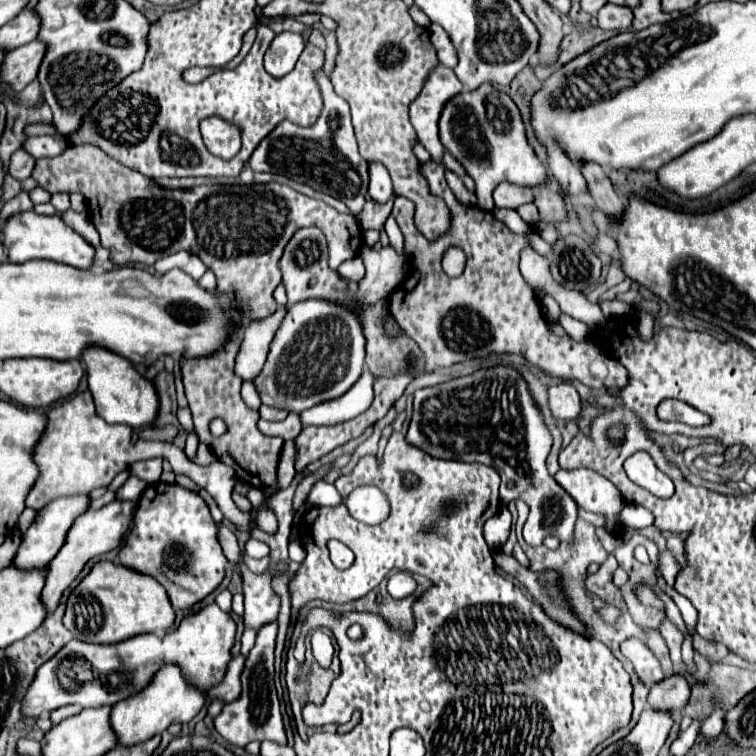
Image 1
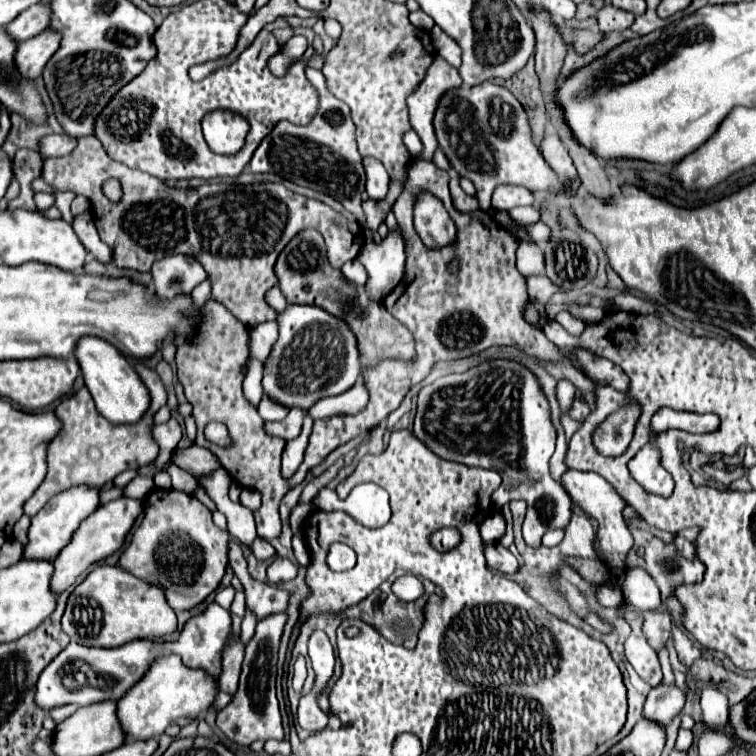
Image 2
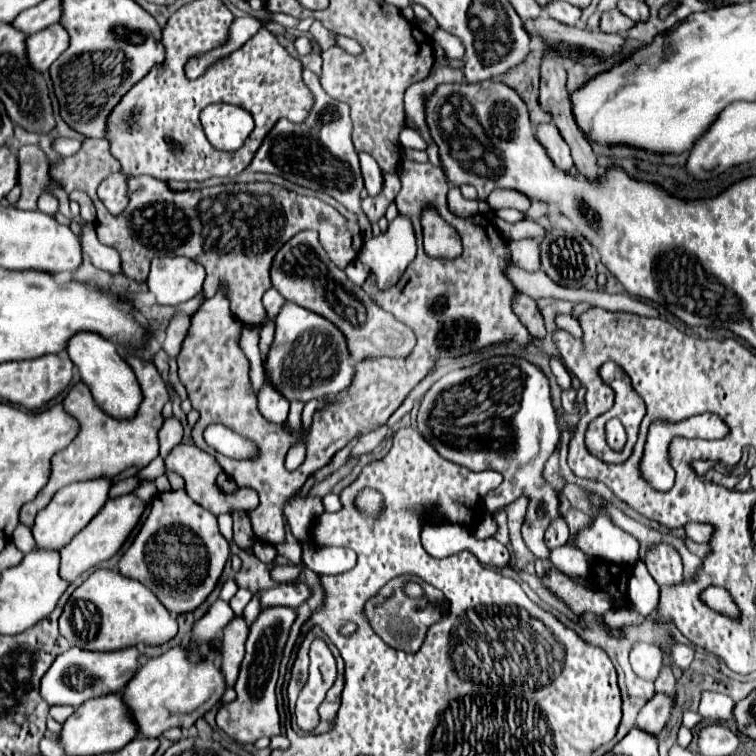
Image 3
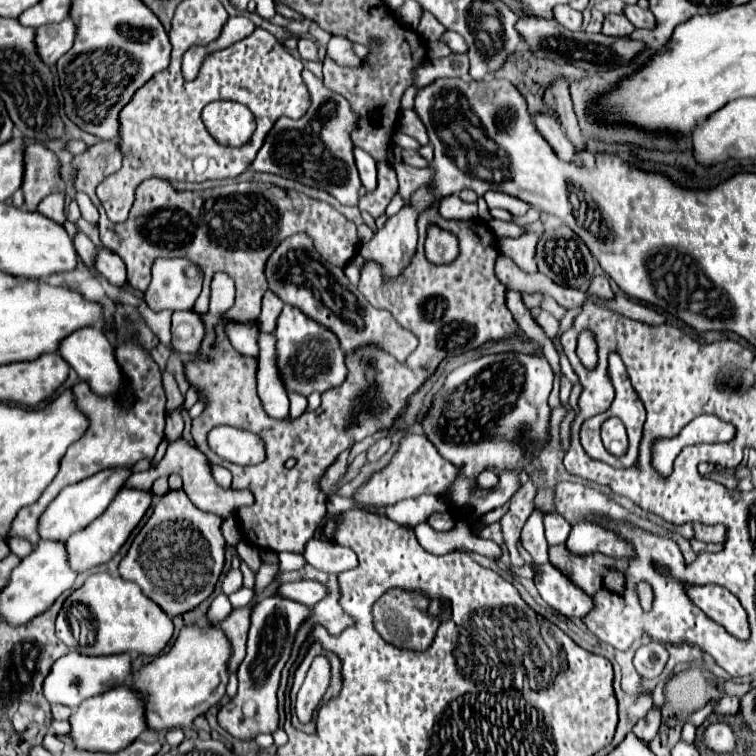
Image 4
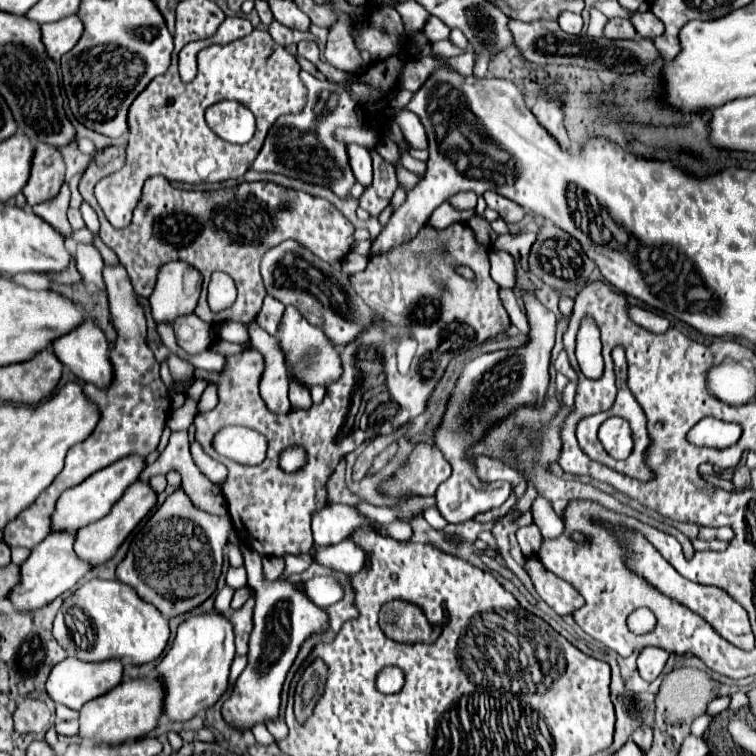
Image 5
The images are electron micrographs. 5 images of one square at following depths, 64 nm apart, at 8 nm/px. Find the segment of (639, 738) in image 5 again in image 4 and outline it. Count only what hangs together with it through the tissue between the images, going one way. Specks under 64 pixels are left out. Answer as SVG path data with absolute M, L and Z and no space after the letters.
M652 706L652 708L654 708L654 714L646 714L634 726L634 734L644 742L650 742L658 734L658 728L662 724L662 706Z

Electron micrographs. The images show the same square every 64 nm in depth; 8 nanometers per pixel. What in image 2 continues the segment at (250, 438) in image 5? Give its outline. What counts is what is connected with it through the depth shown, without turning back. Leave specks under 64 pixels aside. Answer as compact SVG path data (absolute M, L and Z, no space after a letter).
M210 422L208 426L206 426L206 438L208 440L212 440L212 442L216 442L216 444L226 444L226 440L228 440L228 430L226 430L226 426L224 424L220 424L220 422Z

